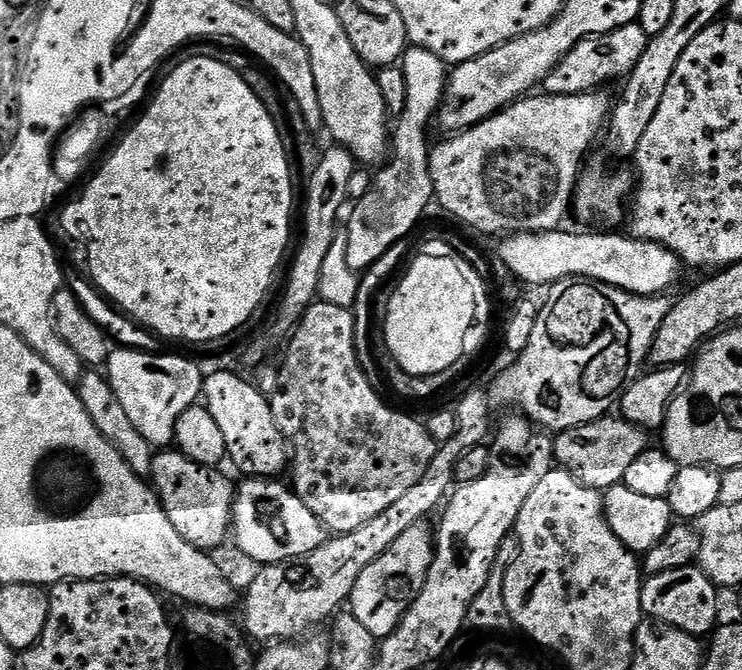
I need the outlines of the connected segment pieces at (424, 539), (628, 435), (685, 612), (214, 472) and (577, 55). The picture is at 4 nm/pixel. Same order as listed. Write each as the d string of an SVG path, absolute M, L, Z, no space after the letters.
M421 522L410 526L380 558L362 571L354 585L350 599L351 614L374 637L389 636L399 626L418 594L422 594L422 586L426 586L426 574L430 574L436 553L433 529L426 525Z
M609 414L593 424L583 424L577 428L567 428L554 440L554 460L559 467L566 469L578 482L591 488L607 490L621 483L634 463L634 458L650 446L649 433L634 426L629 420L616 414Z
M699 566L666 570L666 574L648 576L642 590L645 617L661 620L686 634L704 638L717 627L720 619L720 596L716 584Z
M160 450L152 457L150 484L160 498L166 518L170 518L170 526L174 526L186 542L201 550L218 547L224 539L229 539L232 531L236 488L220 471L219 467L202 466L178 450Z
M639 23L627 24L605 36L586 38L581 44L576 44L571 54L544 79L543 91L551 96L573 96L608 86L604 84L611 80L626 78L632 73L634 66L638 66L638 58L642 58L649 39L640 29Z

